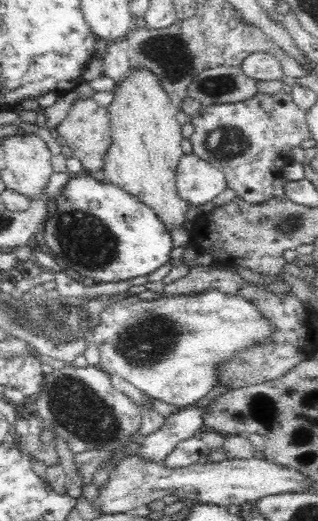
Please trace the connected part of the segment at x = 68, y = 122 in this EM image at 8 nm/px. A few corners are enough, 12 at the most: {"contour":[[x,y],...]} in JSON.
{"contour":[[72,103],[58,134],[89,173],[102,173],[112,143],[108,108]]}

